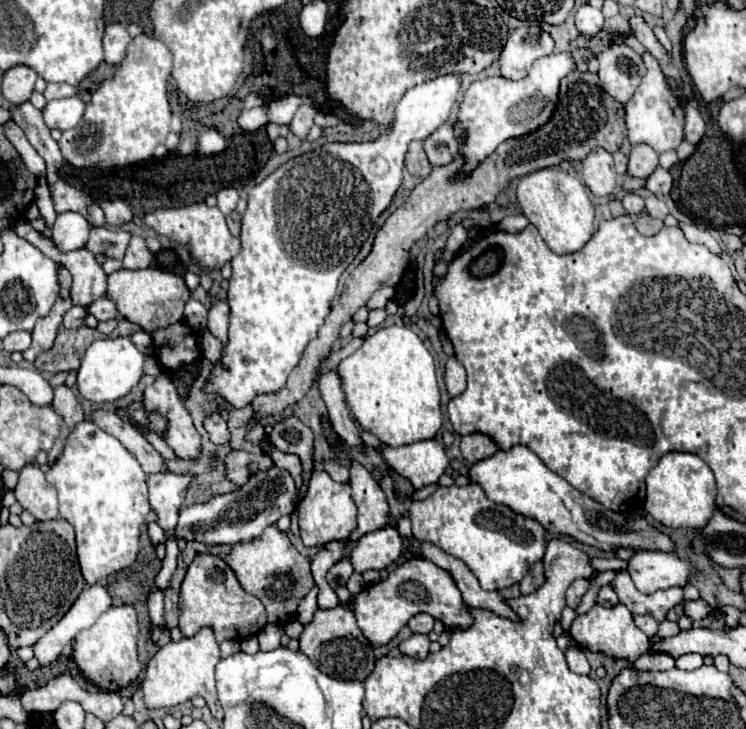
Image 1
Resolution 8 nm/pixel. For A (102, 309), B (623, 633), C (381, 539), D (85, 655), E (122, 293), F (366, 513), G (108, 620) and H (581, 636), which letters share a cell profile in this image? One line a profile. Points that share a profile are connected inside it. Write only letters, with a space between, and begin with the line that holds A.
A
B H
C
D G
E
F

